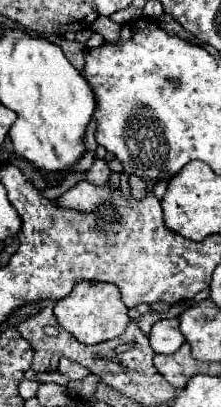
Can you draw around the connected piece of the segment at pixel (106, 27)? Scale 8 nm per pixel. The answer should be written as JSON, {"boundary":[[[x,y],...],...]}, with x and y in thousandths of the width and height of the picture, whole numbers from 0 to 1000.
{"boundary":[[[439,42],[439,52],[412,61],[412,71],[448,76],[475,91],[475,101],[493,101],[493,106],[529,106],[529,96],[538,96],[538,61],[511,57],[493,42]]]}

